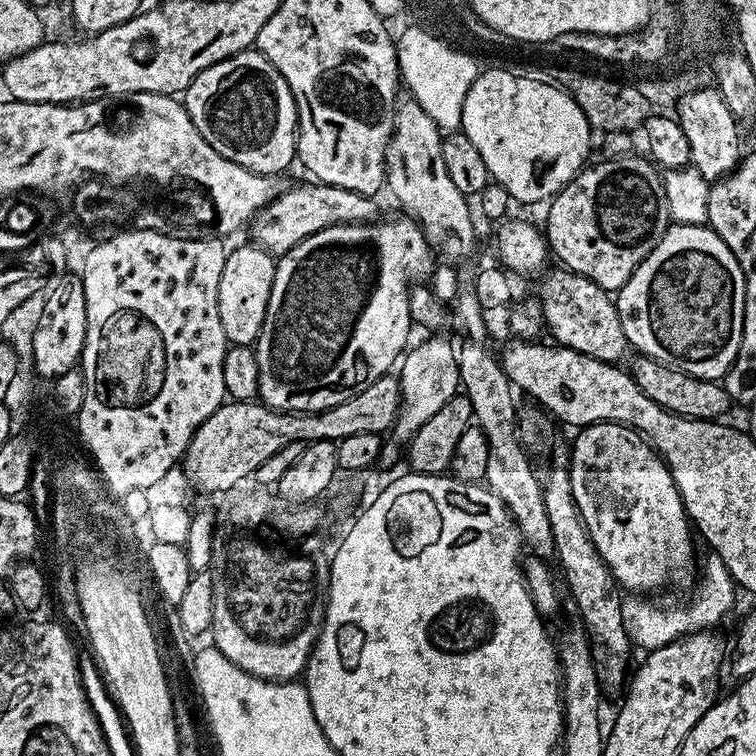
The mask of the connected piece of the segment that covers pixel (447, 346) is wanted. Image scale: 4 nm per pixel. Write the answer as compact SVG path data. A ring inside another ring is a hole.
M432 334L429 340L424 340L420 345L409 347L398 364L398 379L400 381L400 414L396 418L383 441L380 450L379 463L392 464L396 459L401 459L402 449L411 440L412 435L446 402L450 402L461 391L460 371L456 361L457 349L448 340L443 340L440 334Z

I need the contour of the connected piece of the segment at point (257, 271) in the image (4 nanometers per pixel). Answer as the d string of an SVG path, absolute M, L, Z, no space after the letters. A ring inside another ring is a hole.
M247 243L225 255L222 278L218 278L218 314L222 318L222 330L226 330L229 345L255 345L266 318L266 306L270 302L270 290L276 273L276 260L272 253L255 243Z

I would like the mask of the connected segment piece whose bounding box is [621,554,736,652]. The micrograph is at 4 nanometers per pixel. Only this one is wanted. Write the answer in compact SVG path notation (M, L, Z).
M714 554L708 556L702 570L702 578L695 588L694 594L684 605L666 604L656 601L656 598L640 594L628 594L623 597L622 624L635 647L640 646L648 652L660 649L690 633L713 629L727 616L736 598L734 592L736 585L722 560Z

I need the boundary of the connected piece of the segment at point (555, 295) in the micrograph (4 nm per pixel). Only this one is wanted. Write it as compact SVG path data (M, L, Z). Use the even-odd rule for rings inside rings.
M556 266L556 269L551 272L551 270L545 271L543 273L542 279L544 281L540 284L540 312L539 315L542 317L544 315L544 320L548 323L548 332L550 335L553 336L551 339L555 341L557 345L566 347L566 348L573 348L574 350L578 350L582 354L586 354L587 356L593 356L594 358L598 358L599 360L605 360L608 364L616 364L620 362L620 359L623 358L627 352L630 352L630 345L628 339L626 338L626 334L622 330L622 322L618 318L618 310L616 309L616 301L613 299L609 293L605 292L603 288L599 288L597 284L594 282L590 282L590 278L586 278L582 274L578 274L577 272L570 272L567 268L563 266Z

